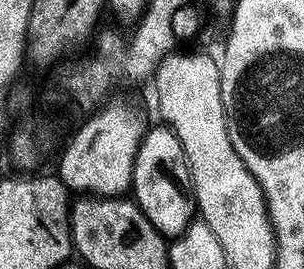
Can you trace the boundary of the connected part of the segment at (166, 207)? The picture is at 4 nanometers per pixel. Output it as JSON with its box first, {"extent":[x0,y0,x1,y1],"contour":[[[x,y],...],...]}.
{"extent":[130,127,197,238],"contour":[[[148,127],[143,133],[143,138],[139,143],[139,149],[136,150],[135,161],[133,162],[130,191],[133,193],[136,206],[145,214],[145,218],[149,218],[149,222],[153,222],[155,229],[165,238],[174,238],[180,236],[196,219],[197,205],[188,185],[185,183],[191,179],[191,169],[187,166],[187,155],[183,152],[181,142],[171,128],[158,127]]]}

